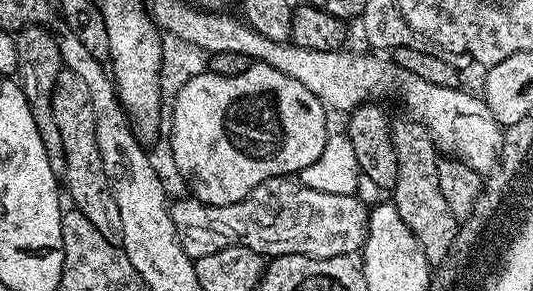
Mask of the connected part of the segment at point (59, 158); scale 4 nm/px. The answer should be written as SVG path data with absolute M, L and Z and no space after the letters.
M33 24L30 28L23 28L16 33L17 49L19 50L16 79L29 103L31 118L35 120L35 130L39 132L39 138L43 140L43 150L47 150L51 170L56 174L61 174L65 171L65 151L63 150L63 138L59 134L59 126L55 126L53 91L63 65L58 37L56 35L53 37L48 32L49 30L48 27Z

